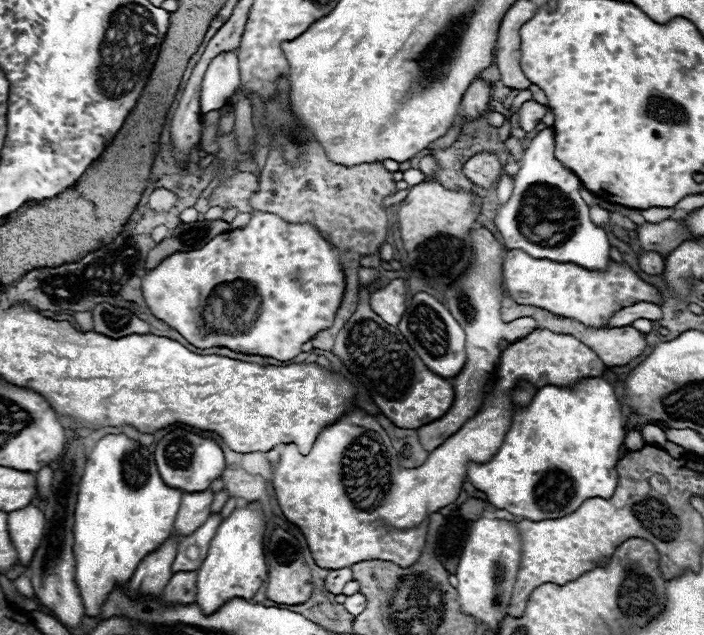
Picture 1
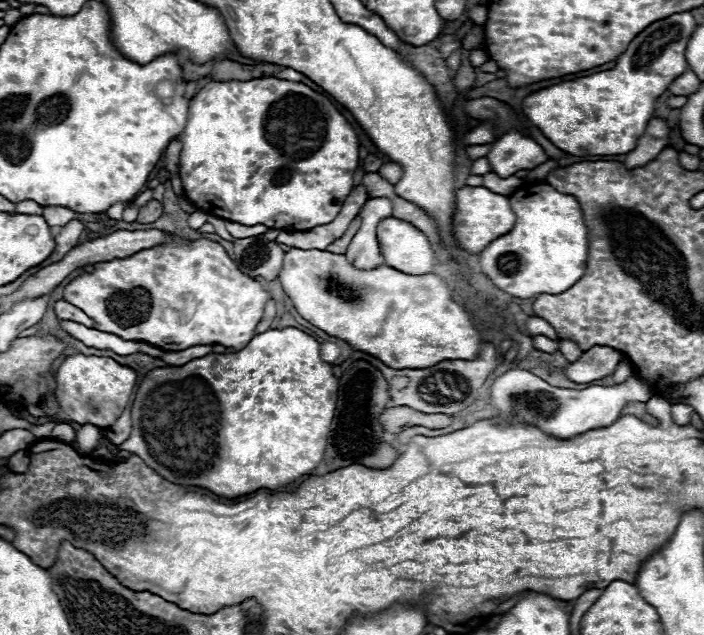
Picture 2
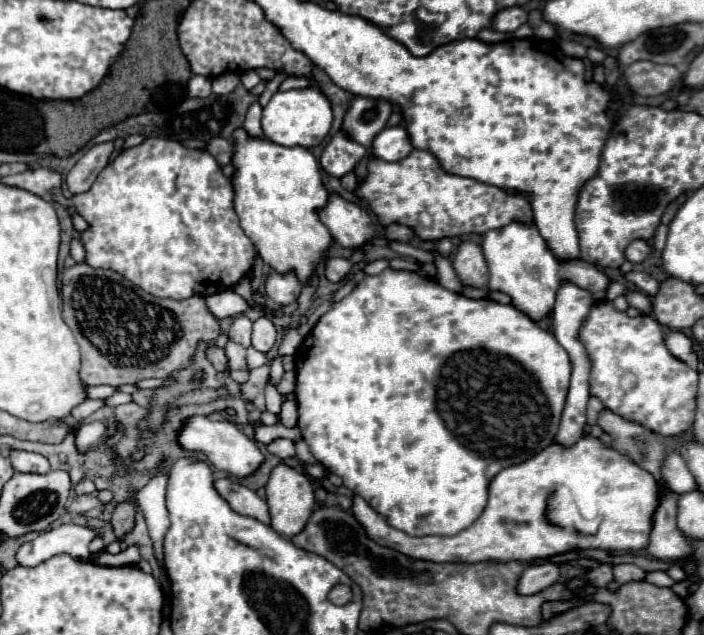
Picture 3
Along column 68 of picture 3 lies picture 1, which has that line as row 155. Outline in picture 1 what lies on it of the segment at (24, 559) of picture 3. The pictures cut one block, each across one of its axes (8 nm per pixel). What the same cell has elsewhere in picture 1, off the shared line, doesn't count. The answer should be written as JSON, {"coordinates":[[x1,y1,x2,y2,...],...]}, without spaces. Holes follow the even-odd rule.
{"coordinates":[[544,128,528,144,514,190,506,204,498,208,494,224,508,250,524,250,532,258,572,262,588,270,604,270,610,260,606,230,590,220,588,204,580,196,580,180,554,156,554,130]]}

